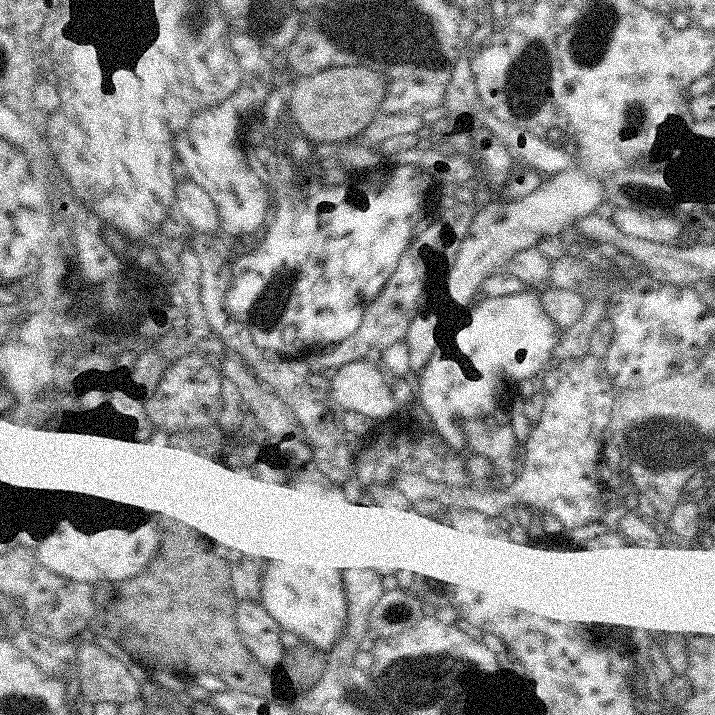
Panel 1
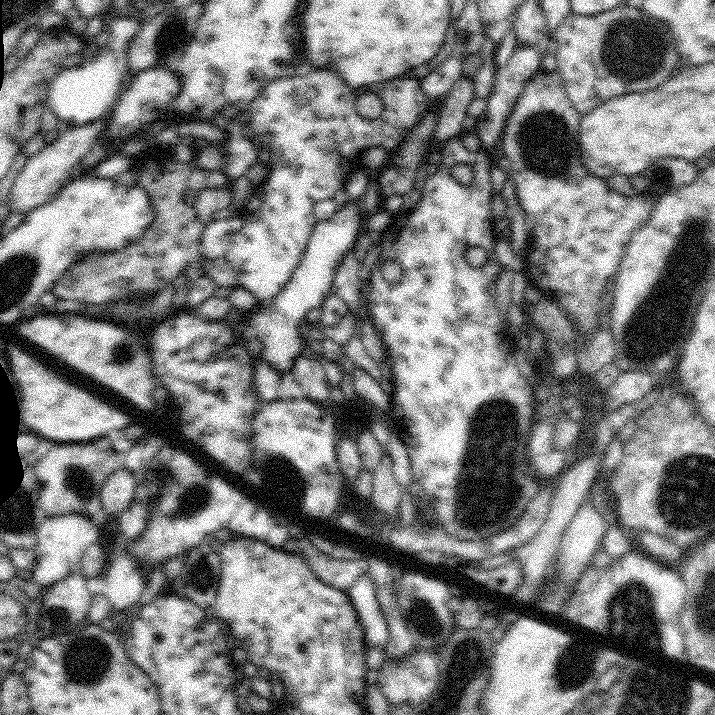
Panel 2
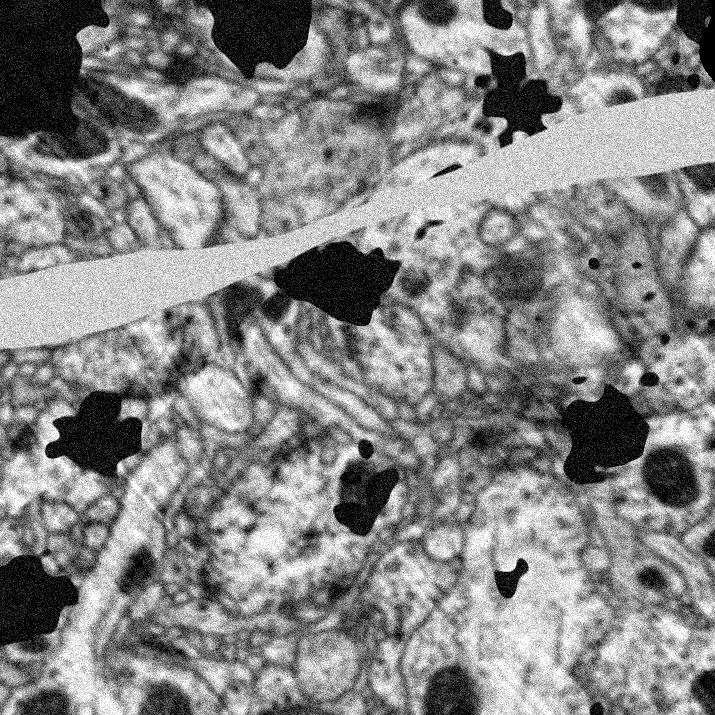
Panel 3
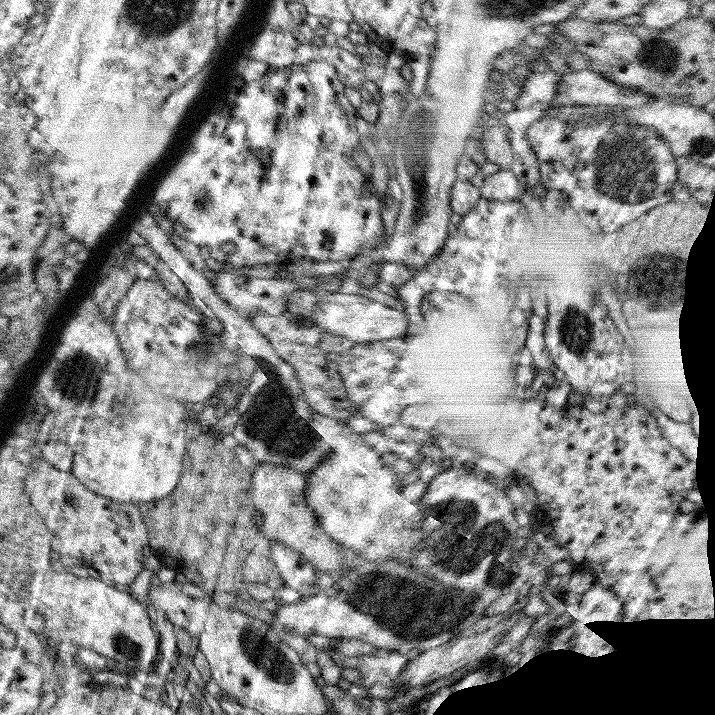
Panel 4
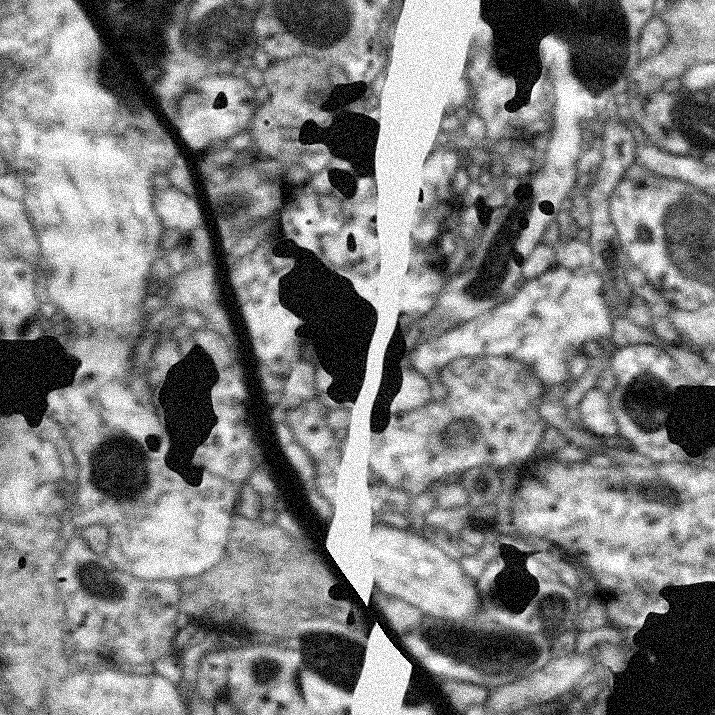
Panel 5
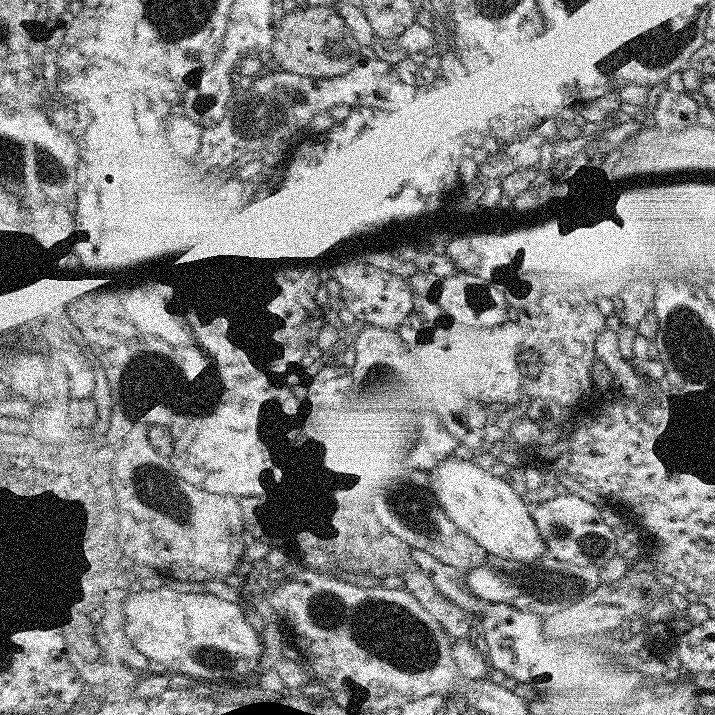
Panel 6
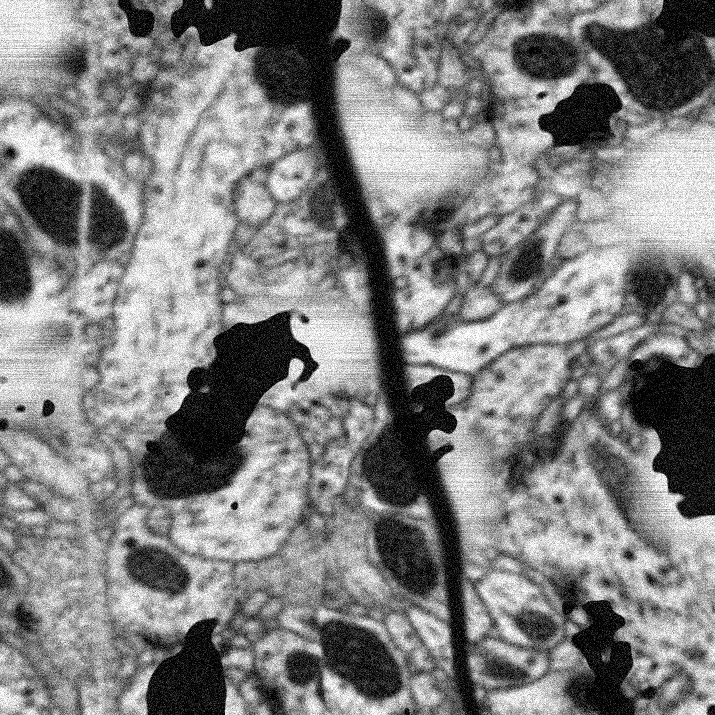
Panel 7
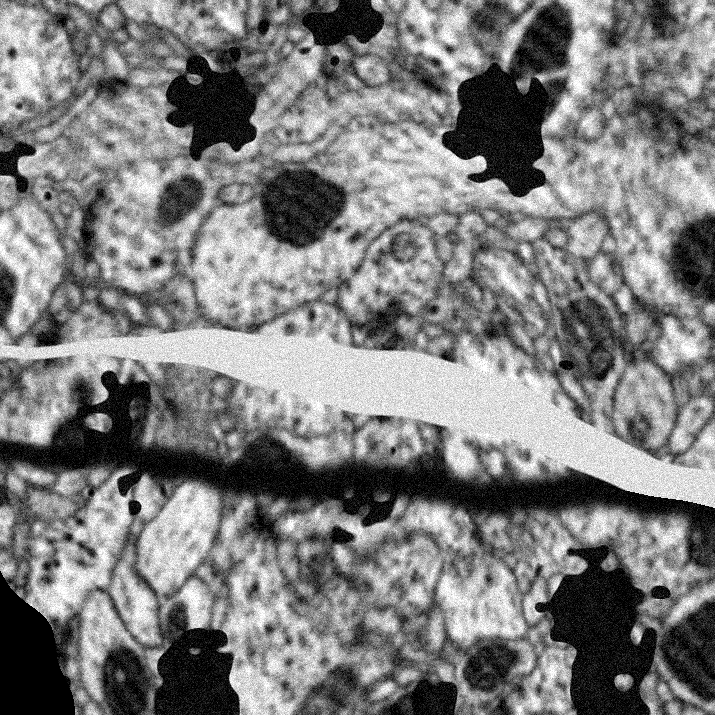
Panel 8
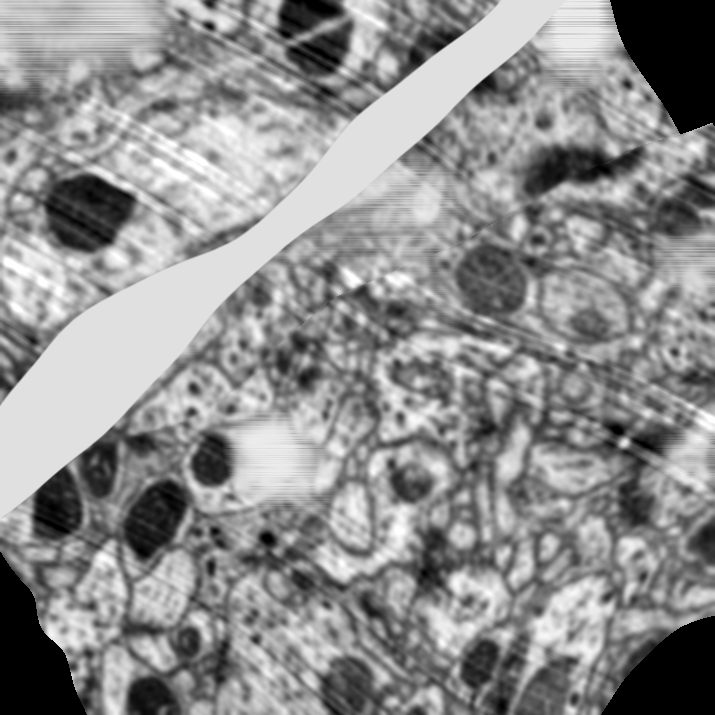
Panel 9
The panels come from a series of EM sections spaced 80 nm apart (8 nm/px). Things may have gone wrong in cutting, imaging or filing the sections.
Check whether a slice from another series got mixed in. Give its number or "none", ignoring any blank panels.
2

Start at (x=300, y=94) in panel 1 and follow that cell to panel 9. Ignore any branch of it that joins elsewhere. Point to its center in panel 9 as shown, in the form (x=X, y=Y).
(x=587, y=310)

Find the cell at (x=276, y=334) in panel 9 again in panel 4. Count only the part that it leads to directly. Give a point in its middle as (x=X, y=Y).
(x=162, y=336)

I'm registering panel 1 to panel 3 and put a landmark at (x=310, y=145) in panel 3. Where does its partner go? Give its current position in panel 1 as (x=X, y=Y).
(x=180, y=641)

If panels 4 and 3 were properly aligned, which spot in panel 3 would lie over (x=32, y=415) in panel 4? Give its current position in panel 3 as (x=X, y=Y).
(x=512, y=275)

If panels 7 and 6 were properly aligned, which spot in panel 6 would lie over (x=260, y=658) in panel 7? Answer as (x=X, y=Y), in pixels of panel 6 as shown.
(x=278, y=600)

